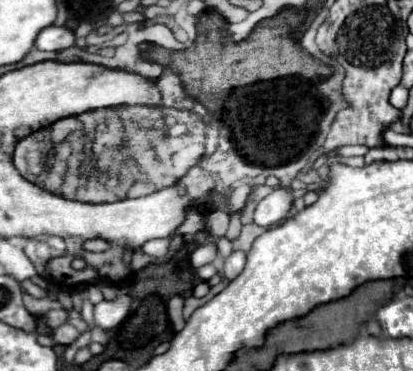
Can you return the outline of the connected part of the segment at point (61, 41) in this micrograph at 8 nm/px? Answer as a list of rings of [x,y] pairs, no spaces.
[[[47,26],[45,30],[39,32],[37,40],[35,40],[35,48],[39,50],[65,50],[75,46],[75,34],[73,30],[65,28],[65,26]]]

